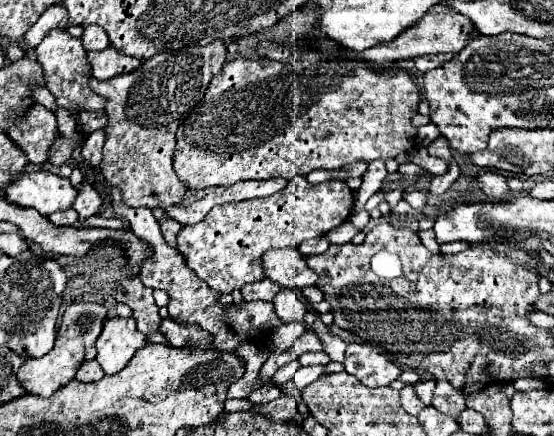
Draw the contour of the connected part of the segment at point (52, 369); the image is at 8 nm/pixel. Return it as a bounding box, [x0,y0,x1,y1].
[18,302,108,396]

